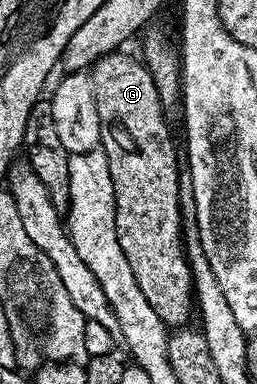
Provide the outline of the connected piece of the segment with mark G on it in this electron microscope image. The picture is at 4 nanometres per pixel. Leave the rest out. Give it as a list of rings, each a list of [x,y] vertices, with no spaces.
[[[118,51],[115,53],[108,53],[106,57],[101,57],[91,66],[91,80],[93,82],[93,94],[97,100],[97,110],[99,111],[99,123],[101,124],[101,144],[100,148],[104,149],[107,155],[107,163],[109,164],[109,170],[111,171],[111,183],[115,187],[115,235],[119,239],[119,247],[123,247],[123,255],[127,255],[127,263],[131,263],[131,275],[135,275],[135,283],[139,283],[139,291],[143,291],[143,299],[147,299],[147,303],[151,303],[151,308],[155,311],[155,315],[159,315],[159,319],[167,327],[185,327],[190,324],[189,316],[194,316],[195,313],[195,292],[193,289],[193,277],[191,270],[189,268],[189,262],[185,256],[185,251],[183,248],[183,234],[181,232],[181,204],[177,196],[179,195],[179,179],[177,174],[179,172],[179,166],[177,166],[177,153],[179,157],[179,149],[173,146],[173,137],[169,134],[169,129],[171,129],[170,122],[165,120],[165,109],[161,106],[161,100],[159,99],[159,91],[155,91],[155,79],[151,79],[149,74],[149,68],[145,66],[144,60],[138,59],[137,61],[133,57],[128,57],[125,51]]]

